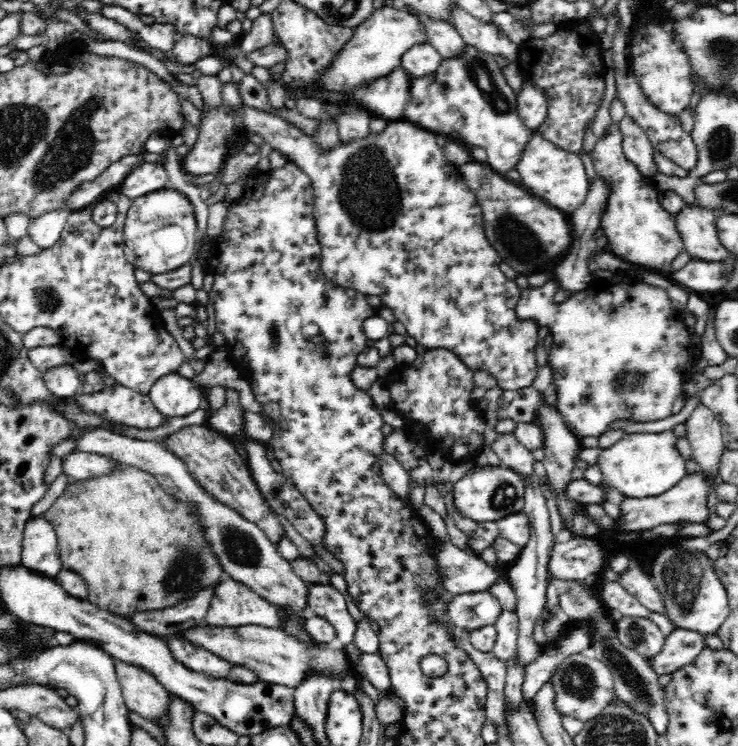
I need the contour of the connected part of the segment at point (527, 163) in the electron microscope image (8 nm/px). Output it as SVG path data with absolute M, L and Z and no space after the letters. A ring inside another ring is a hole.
M539 133L530 138L526 151L520 158L516 168L521 175L521 185L532 194L542 198L553 207L558 207L561 211L572 215L574 210L578 210L584 204L590 188L590 178L586 173L586 167L578 154L564 151L558 146L552 145Z

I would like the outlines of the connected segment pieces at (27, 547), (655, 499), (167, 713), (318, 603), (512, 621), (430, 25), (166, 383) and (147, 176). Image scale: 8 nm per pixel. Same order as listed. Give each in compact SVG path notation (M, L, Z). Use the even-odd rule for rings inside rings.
M30 515L23 532L21 562L34 571L55 577L63 567L58 555L58 537L46 515Z
M702 472L697 475L688 475L671 490L659 496L650 496L647 498L625 498L619 505L619 516L616 518L615 526L621 535L629 532L641 534L644 530L652 530L660 524L668 522L698 522L698 524L708 524L710 522L710 513L706 511L706 501L710 485L706 483Z
M120 660L114 661L129 710L159 727L168 726L172 720L172 695L145 670Z
M318 582L308 584L307 606L309 614L325 618L335 627L340 642L344 645L354 642L356 620L346 609L344 595L333 585Z
M504 610L498 615L493 625L496 630L496 640L493 644L492 653L500 660L507 661L516 654L518 635L520 635L520 616L518 611Z
M410 8L409 10L426 23L424 28L428 33L428 42L439 52L443 60L460 58L464 54L467 46L466 41L453 24L432 21L432 19L428 19Z
M172 372L152 384L147 395L162 415L185 417L200 409L202 395L195 380Z
M143 161L124 178L118 189L131 199L160 190L168 184L170 176L165 165Z

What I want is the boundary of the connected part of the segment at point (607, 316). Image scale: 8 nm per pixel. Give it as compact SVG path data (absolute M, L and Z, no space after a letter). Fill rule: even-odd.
M625 272L608 280L593 278L586 290L558 304L553 303L557 287L553 279L540 288L525 288L517 300L515 313L520 320L534 321L539 328L546 328L552 336L548 365L554 378L555 403L569 428L576 434L598 437L616 420L646 423L672 416L674 403L684 396L690 364L695 357L694 335L672 306L668 293Z

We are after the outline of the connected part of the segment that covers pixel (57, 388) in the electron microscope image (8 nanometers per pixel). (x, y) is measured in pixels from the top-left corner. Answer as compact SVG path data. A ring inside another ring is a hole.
M62 364L43 373L43 380L52 396L56 398L74 396L82 388L83 378L74 364Z

